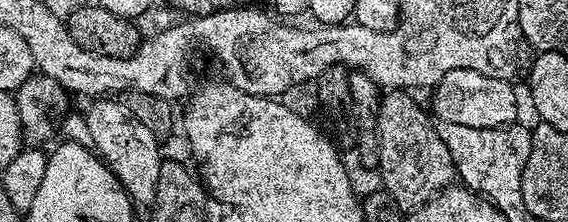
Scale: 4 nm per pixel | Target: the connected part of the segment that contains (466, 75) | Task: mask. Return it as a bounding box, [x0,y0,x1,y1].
[432,68,519,130]

